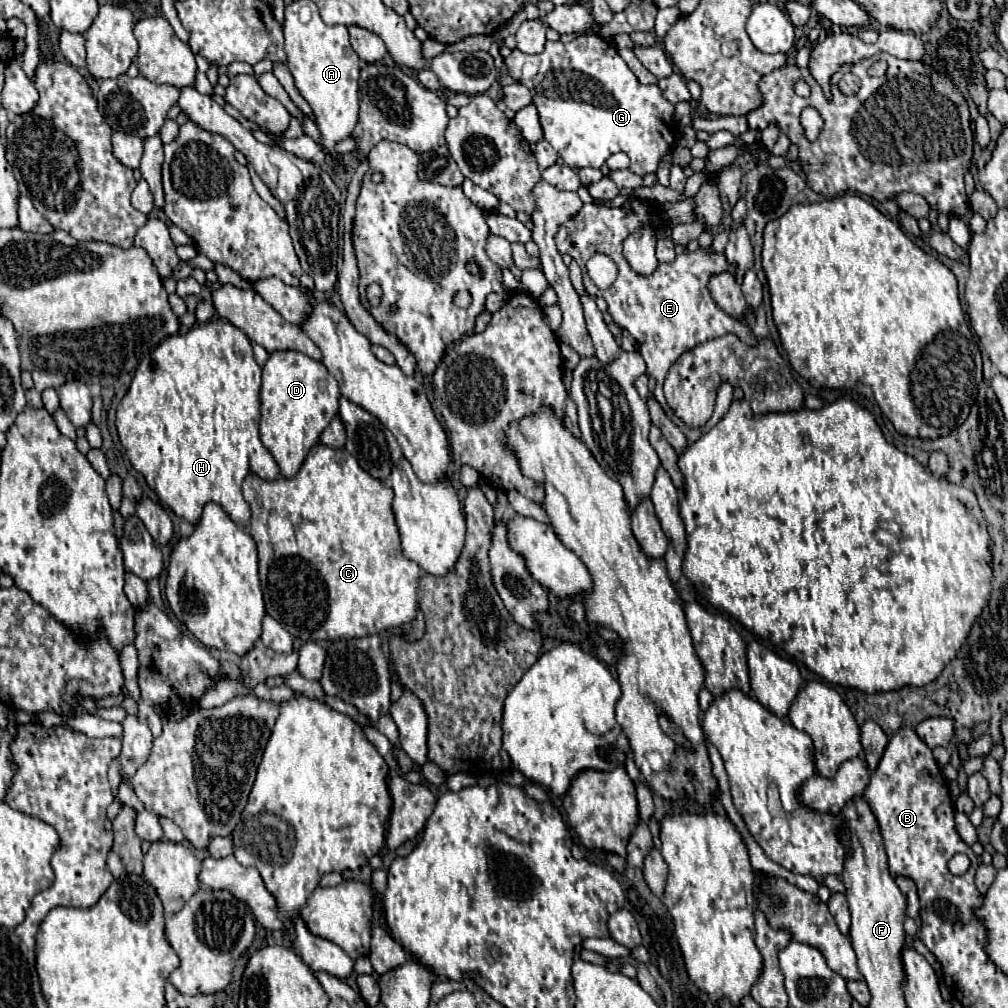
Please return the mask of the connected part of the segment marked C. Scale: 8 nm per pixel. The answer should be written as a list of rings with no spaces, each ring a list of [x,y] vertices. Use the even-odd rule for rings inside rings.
[[[315,444],[293,478],[273,482],[249,474],[243,480],[243,498],[251,506],[251,536],[259,548],[259,578],[267,614],[293,638],[321,642],[337,638],[363,638],[381,630],[411,624],[417,612],[417,582],[421,568],[407,560],[391,510],[393,492],[369,476],[357,460],[339,448]]]

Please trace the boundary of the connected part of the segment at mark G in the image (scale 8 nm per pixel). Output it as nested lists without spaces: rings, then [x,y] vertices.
[[[595,34],[595,36],[579,36],[579,38],[571,40],[571,42],[547,42],[547,44],[545,44],[545,52],[533,54],[533,56],[523,54],[523,52],[519,52],[519,50],[513,50],[511,56],[505,60],[505,64],[507,64],[509,74],[511,74],[517,82],[521,82],[523,86],[527,86],[527,88],[531,90],[531,94],[533,94],[533,104],[535,104],[537,110],[539,110],[539,118],[541,118],[541,126],[543,126],[543,132],[545,132],[545,140],[557,150],[557,154],[563,158],[563,162],[565,162],[567,166],[571,166],[571,168],[585,168],[585,166],[589,166],[589,168],[597,168],[597,170],[599,170],[599,168],[607,162],[609,156],[613,156],[613,154],[617,154],[617,152],[625,152],[625,154],[629,156],[629,160],[631,160],[629,170],[631,170],[633,174],[637,174],[637,176],[645,176],[645,174],[657,172],[657,168],[659,168],[659,164],[661,164],[661,158],[667,156],[667,154],[675,148],[675,144],[677,144],[677,128],[675,128],[675,122],[673,122],[675,106],[661,94],[661,90],[659,90],[657,86],[643,86],[643,84],[635,78],[635,74],[627,68],[627,64],[623,62],[623,58],[617,54],[615,46],[613,46],[611,42],[605,42],[605,40],[603,40],[601,36],[597,36],[597,34]]]

